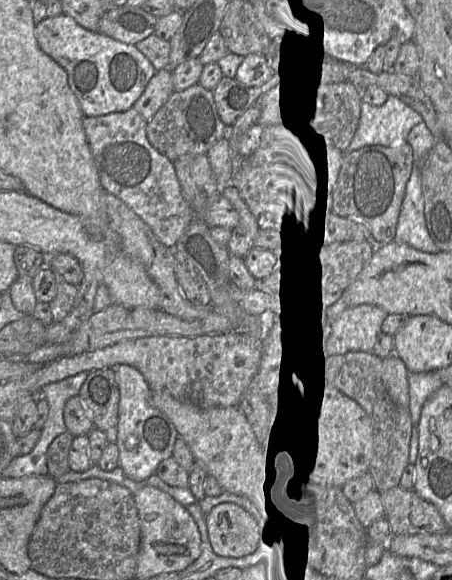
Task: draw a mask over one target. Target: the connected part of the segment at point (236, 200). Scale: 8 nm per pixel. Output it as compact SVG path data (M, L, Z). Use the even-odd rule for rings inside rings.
M234 185L224 186L221 188L221 193L239 215L238 225L231 230L227 250L231 256L244 259L246 254L254 248L254 241L260 230L259 226Z

